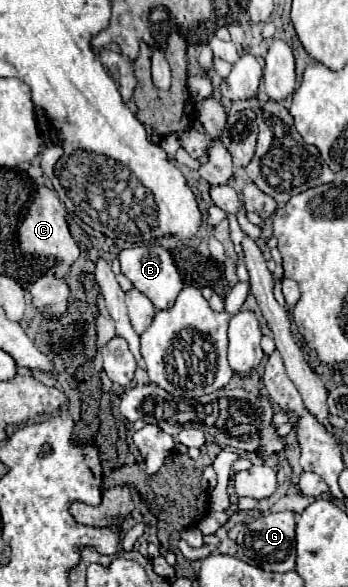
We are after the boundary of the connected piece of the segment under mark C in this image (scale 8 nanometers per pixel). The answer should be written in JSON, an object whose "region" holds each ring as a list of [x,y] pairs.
{"region":[[[47,187],[37,189],[37,193],[29,205],[29,211],[21,223],[21,229],[19,229],[17,251],[21,255],[29,255],[29,257],[53,257],[57,261],[55,277],[59,277],[59,279],[65,279],[65,275],[69,273],[73,263],[79,259],[79,247],[67,229],[65,209],[53,189],[47,189]]]}

